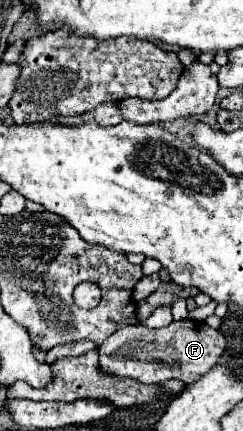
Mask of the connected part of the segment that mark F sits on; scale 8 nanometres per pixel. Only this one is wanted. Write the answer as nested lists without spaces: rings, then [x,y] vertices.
[[[174,320],[164,328],[148,328],[142,324],[124,326],[116,330],[102,346],[100,352],[100,366],[104,372],[136,378],[144,384],[166,382],[172,378],[182,380],[184,384],[194,382],[200,374],[204,374],[214,362],[222,356],[226,348],[224,336],[210,328],[206,322],[200,320]]]

